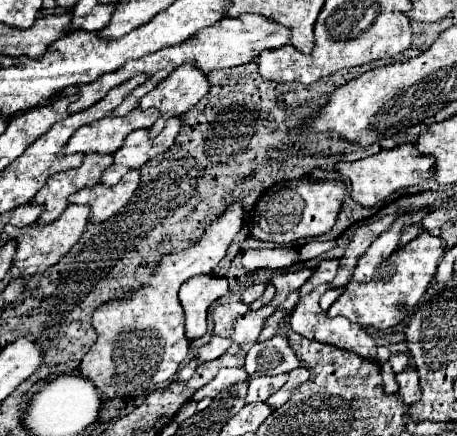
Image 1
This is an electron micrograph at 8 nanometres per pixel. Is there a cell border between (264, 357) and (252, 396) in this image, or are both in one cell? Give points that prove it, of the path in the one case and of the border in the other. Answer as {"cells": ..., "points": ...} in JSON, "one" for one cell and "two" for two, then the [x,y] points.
{"cells":"two","points":[[251,377],[272,377],[277,376],[281,373],[289,373]]}

